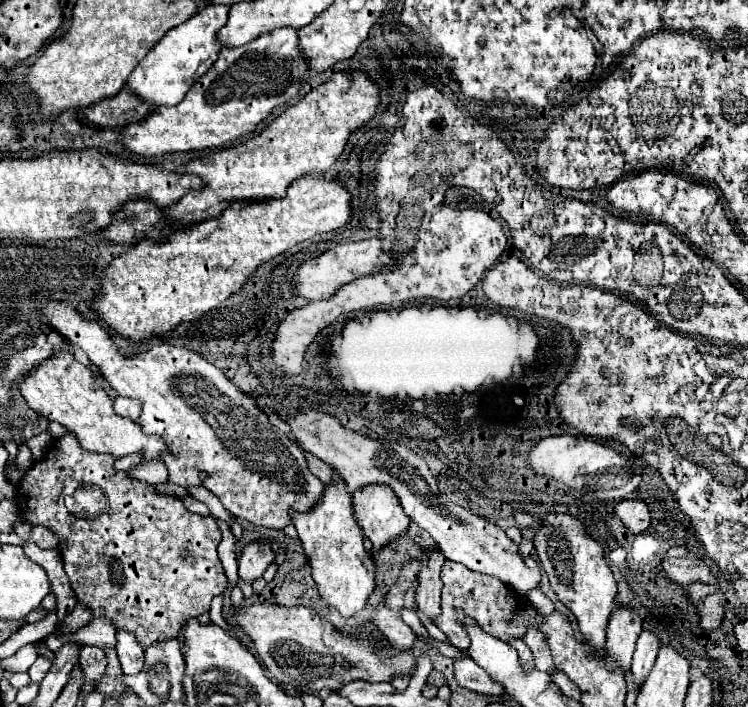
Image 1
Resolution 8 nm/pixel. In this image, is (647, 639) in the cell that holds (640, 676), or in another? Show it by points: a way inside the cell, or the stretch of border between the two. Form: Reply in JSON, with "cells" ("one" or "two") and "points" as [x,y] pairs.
{"cells":"one","points":[[638,670]]}

